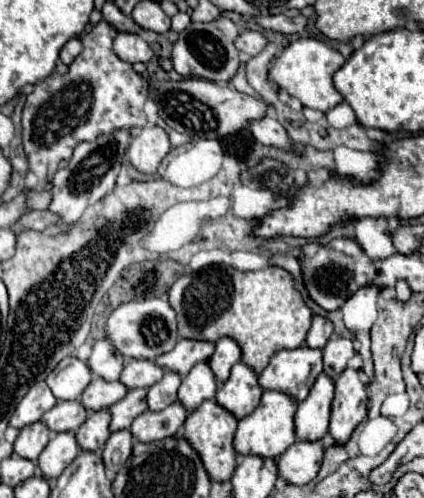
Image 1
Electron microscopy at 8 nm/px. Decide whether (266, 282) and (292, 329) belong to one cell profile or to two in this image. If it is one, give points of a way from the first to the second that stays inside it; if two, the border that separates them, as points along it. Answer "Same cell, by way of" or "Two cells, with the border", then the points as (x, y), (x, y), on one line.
Same cell, by way of (285, 305)

